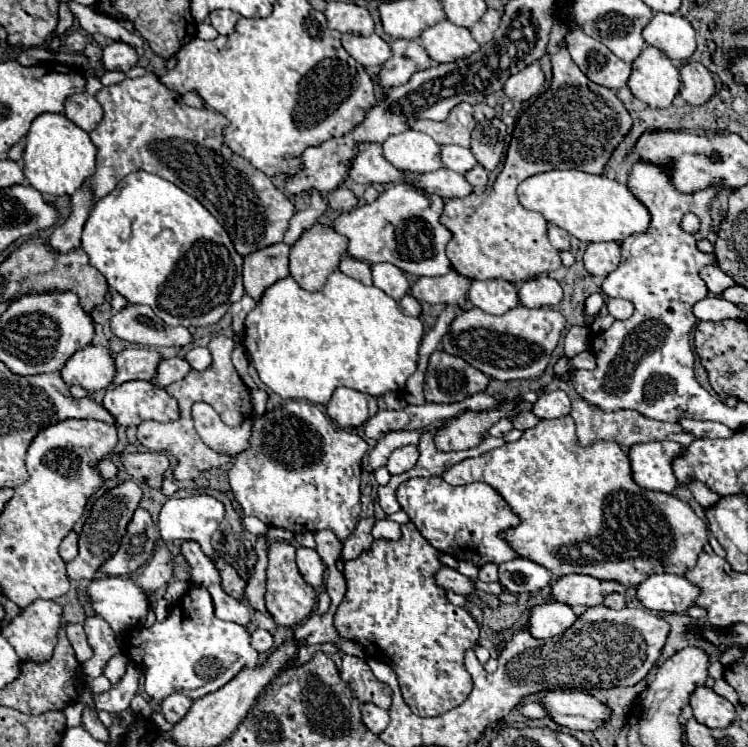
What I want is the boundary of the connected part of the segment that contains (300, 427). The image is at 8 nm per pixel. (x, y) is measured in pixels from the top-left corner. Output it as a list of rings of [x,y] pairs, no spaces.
[[[290,401],[266,411],[266,415],[254,421],[250,449],[234,459],[228,473],[230,491],[238,501],[242,515],[254,515],[268,527],[282,527],[292,533],[332,529],[340,541],[346,541],[354,533],[360,515],[360,465],[366,451],[368,445],[360,435],[336,429],[328,415],[324,415],[314,403]]]

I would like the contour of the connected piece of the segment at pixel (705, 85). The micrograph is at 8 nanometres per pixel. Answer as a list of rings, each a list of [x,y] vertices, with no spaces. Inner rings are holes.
[[[684,63],[680,67],[682,87],[680,95],[690,105],[702,105],[714,95],[714,79],[712,73],[702,63]]]

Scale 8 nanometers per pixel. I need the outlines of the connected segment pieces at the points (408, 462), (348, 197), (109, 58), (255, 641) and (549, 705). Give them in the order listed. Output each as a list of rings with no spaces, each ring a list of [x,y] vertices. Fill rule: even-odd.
[[[400,447],[390,455],[386,469],[390,471],[390,475],[400,475],[400,473],[412,469],[416,461],[418,461],[418,449],[416,447]]]
[[[336,187],[336,189],[328,195],[328,205],[330,205],[334,211],[338,211],[338,213],[346,213],[346,211],[354,209],[356,203],[358,203],[356,195],[354,195],[350,189],[346,189],[346,187]]]
[[[114,41],[108,47],[104,47],[104,55],[102,55],[102,65],[106,71],[122,71],[126,73],[128,69],[132,69],[138,61],[138,55],[134,51],[132,45]]]
[[[256,629],[252,633],[252,647],[258,651],[258,653],[266,653],[270,647],[272,647],[272,635],[266,631],[266,629]]]
[[[554,689],[540,703],[552,721],[568,729],[594,731],[610,719],[608,707],[584,691]]]

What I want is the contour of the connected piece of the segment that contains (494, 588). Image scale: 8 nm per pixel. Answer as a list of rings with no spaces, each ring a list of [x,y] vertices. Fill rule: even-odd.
[[[474,577],[472,583],[474,583],[474,587],[476,587],[478,591],[492,593],[492,595],[500,595],[500,593],[502,593],[502,585],[500,585],[500,583],[482,583],[478,577]]]

